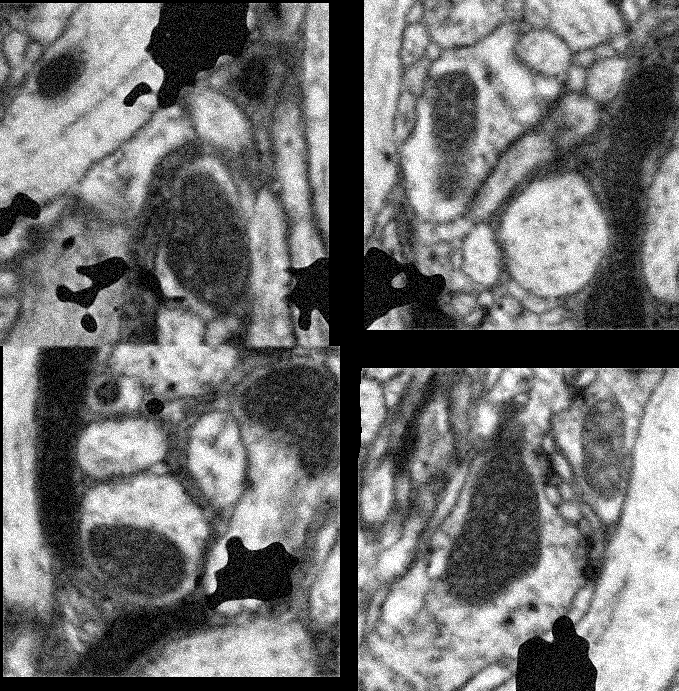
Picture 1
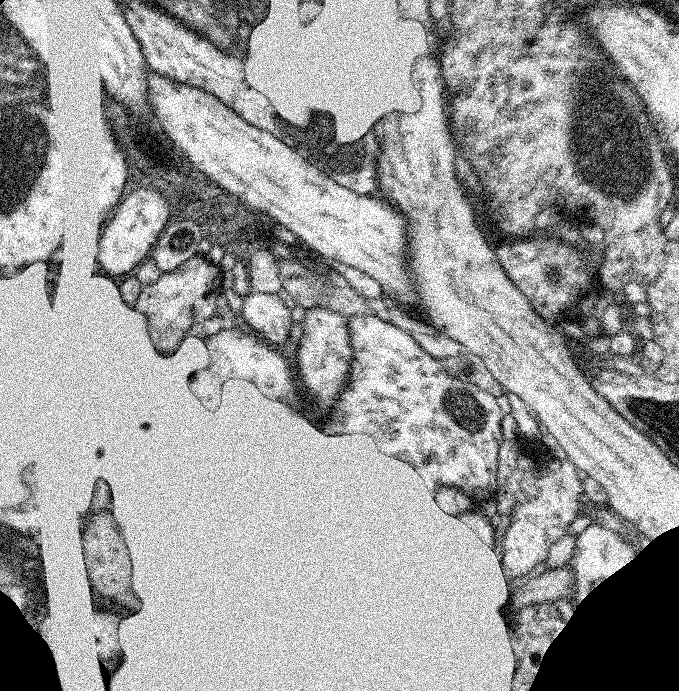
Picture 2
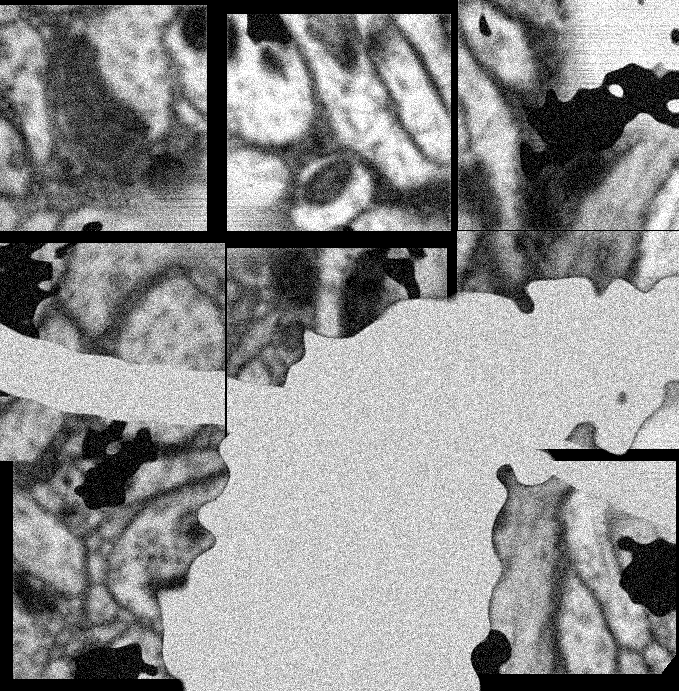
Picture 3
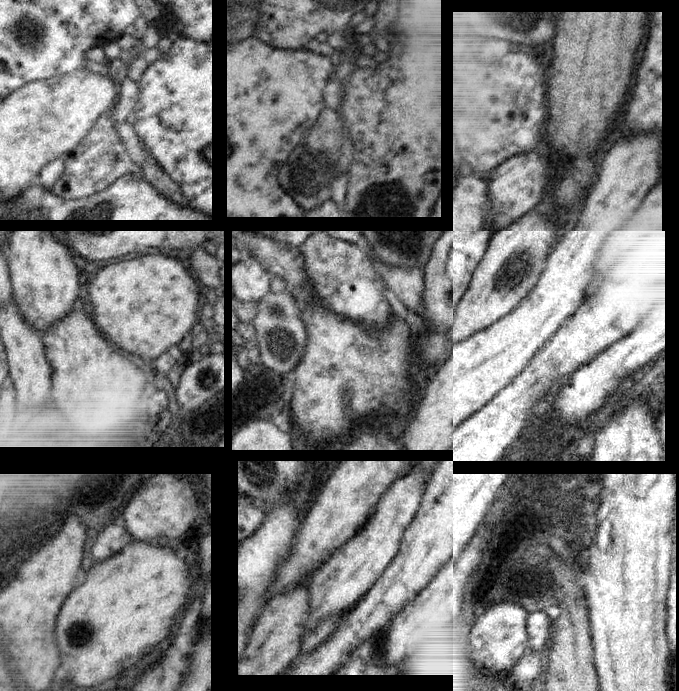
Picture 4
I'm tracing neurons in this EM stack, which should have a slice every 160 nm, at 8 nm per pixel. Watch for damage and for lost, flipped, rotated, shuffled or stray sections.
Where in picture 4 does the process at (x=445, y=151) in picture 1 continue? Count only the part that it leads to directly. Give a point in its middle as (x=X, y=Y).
(x=263, y=101)

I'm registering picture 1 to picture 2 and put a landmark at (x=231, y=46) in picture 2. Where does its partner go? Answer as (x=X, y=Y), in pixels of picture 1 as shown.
(x=261, y=159)

